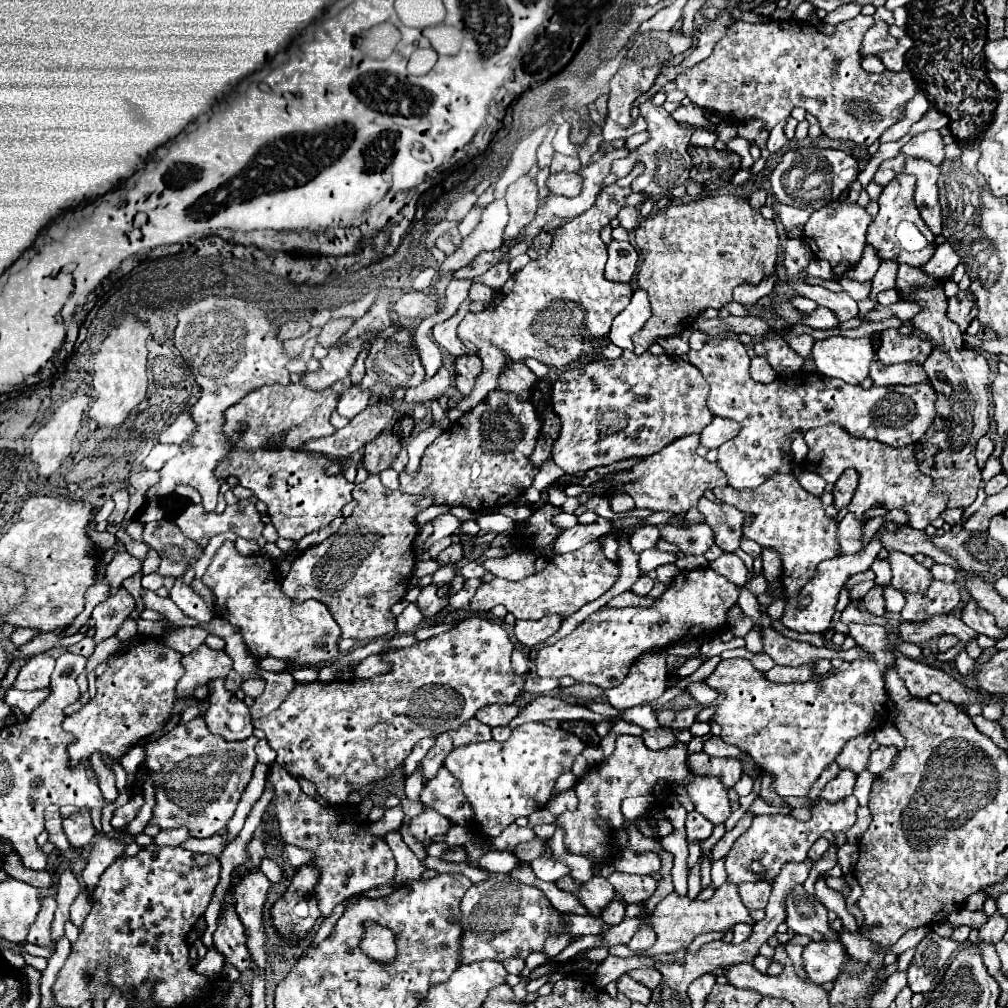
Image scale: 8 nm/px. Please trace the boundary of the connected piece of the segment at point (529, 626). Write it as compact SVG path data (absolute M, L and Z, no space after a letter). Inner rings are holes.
M552 614L550 618L544 616L540 620L516 620L514 634L522 644L532 648L544 642L546 638L550 638L552 634L556 634L560 626L562 626L562 618L558 614Z

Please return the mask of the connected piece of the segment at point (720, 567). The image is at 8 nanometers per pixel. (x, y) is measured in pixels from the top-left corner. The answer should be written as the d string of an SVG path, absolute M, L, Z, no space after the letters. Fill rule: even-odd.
M722 554L718 560L710 562L708 566L710 566L712 570L716 570L718 574L726 576L730 582L738 584L738 586L744 584L744 574L748 572L748 570L744 568L744 562L742 562L736 554Z

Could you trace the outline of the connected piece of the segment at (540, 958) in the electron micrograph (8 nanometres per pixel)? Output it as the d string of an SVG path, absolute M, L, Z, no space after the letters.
M533 952L525 959L526 966L521 974L521 977L528 978L532 970L542 964L545 964L550 959L551 958L543 952Z

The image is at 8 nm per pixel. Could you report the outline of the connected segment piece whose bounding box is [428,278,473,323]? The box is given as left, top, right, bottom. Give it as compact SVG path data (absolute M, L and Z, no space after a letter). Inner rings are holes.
M452 278L446 288L446 303L442 310L429 316L430 320L436 320L436 323L451 318L459 309L460 305L467 299L472 280L462 280Z

